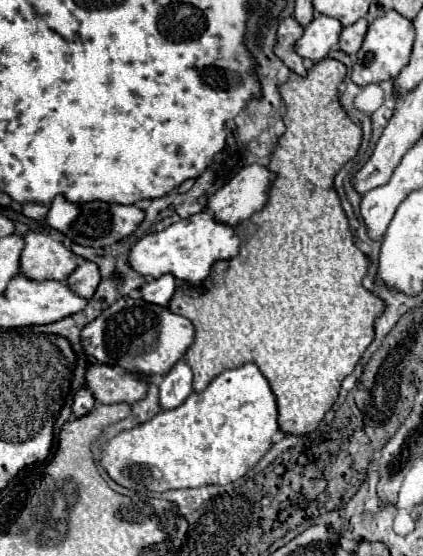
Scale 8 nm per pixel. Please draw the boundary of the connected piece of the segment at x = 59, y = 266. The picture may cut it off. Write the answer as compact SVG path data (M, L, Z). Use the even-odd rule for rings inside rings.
M37 231L25 235L25 249L21 253L23 275L31 279L65 281L77 265L79 257L53 237Z

